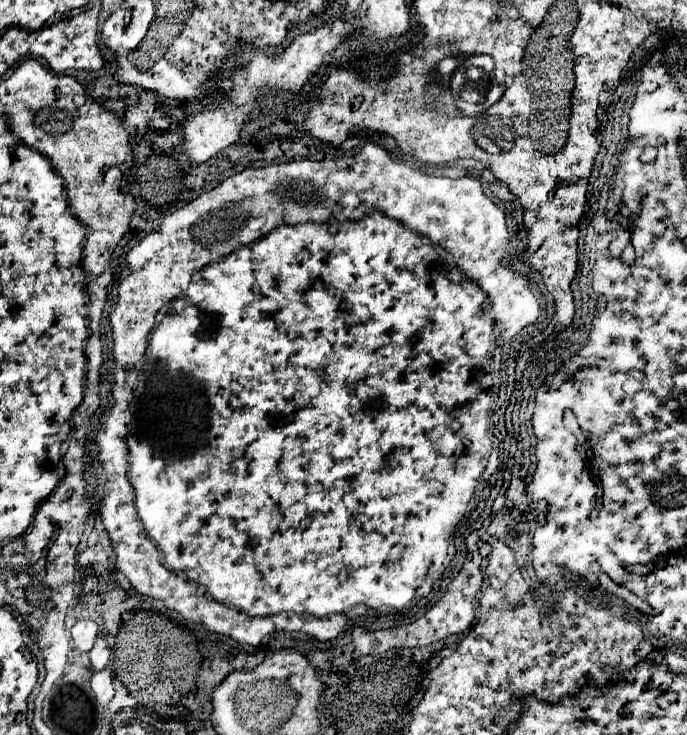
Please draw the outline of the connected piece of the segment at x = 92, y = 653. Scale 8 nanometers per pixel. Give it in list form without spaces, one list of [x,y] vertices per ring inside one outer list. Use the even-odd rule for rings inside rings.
[[[99,638],[95,642],[95,646],[89,650],[89,658],[91,658],[91,666],[93,670],[103,670],[109,662],[109,656],[111,656],[111,648],[107,646],[105,638]]]

